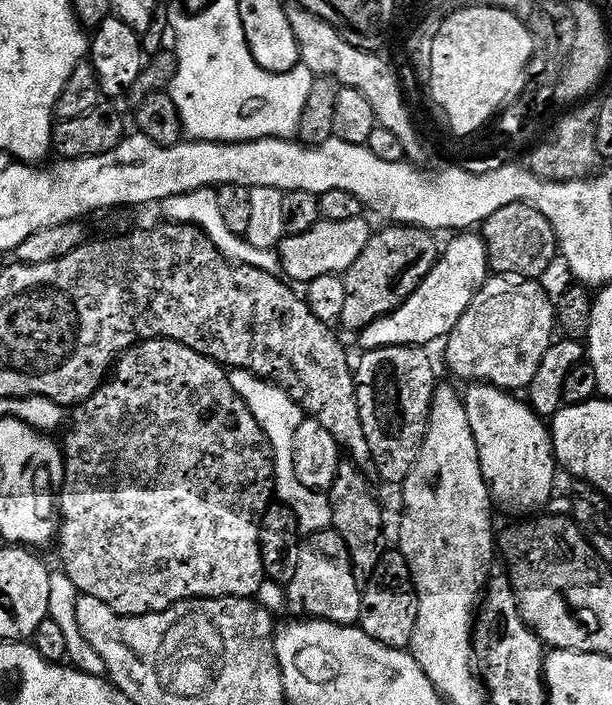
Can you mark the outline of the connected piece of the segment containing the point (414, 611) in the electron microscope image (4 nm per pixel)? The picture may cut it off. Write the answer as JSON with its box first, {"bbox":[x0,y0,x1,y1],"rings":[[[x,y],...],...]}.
{"bbox":[358,550,418,650],"rings":[[[399,550],[385,551],[374,574],[368,583],[363,585],[358,627],[379,644],[404,650],[411,645],[414,622],[418,622],[418,594],[416,584],[412,581],[410,566]]]}

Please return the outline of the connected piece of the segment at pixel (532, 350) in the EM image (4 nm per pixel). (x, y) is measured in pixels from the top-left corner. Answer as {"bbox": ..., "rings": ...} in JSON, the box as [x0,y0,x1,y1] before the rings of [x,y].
{"bbox":[444,274,558,390],"rings":[[[496,274],[481,285],[469,308],[462,314],[461,320],[446,337],[448,349],[445,350],[444,356],[448,359],[449,370],[458,379],[466,380],[465,382],[479,381],[481,384],[491,384],[505,390],[524,390],[534,382],[534,362],[539,361],[544,355],[544,349],[553,343],[552,328],[554,332],[558,324],[553,301],[548,301],[547,294],[536,284],[539,283],[521,282],[516,278]]]}

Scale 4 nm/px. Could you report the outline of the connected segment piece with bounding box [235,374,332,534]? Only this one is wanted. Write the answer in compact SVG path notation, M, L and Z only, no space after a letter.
M251 374L243 377L244 384L235 385L236 393L242 402L249 407L251 414L257 420L258 426L264 432L264 439L271 456L275 461L275 495L279 503L285 504L296 515L299 531L304 534L326 532L332 528L332 505L327 495L313 492L298 482L298 474L294 470L294 434L298 434L298 426L306 418L306 413L275 384L270 384L259 376Z

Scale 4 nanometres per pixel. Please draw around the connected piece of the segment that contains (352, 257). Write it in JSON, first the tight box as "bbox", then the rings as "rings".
{"bbox":[278,218,374,286],"rings":[[[364,218],[342,222],[321,220],[313,228],[306,230],[306,234],[285,236],[278,245],[280,264],[285,272],[283,275],[289,281],[297,280],[301,286],[307,286],[312,280],[322,278],[324,275],[340,276],[348,272],[350,266],[358,262],[358,254],[366,250],[368,239],[374,234],[373,229],[368,229],[365,220]]]}

